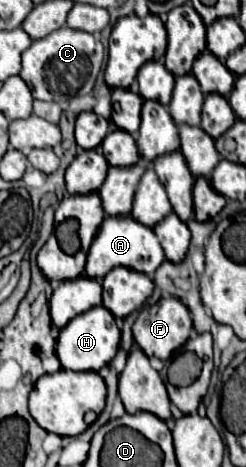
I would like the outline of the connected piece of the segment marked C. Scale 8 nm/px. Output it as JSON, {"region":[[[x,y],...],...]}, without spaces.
{"region":[[[66,26],[54,30],[46,38],[32,42],[32,46],[22,56],[20,78],[28,84],[36,100],[66,104],[74,96],[86,96],[88,92],[92,92],[102,66],[102,58],[104,46],[94,34],[72,30]]]}

